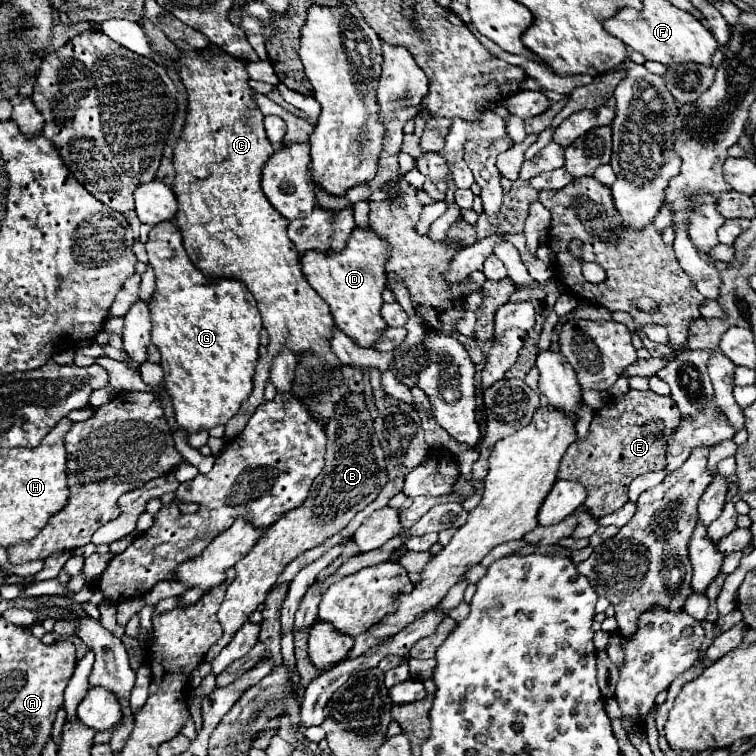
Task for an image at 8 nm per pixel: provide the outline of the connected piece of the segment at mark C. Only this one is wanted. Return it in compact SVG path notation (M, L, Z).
M184 51L180 57L180 77L188 89L188 115L184 131L174 147L176 179L172 191L178 197L178 213L174 221L182 233L190 261L206 277L238 279L258 301L264 327L270 335L270 345L268 353L260 357L254 377L268 379L270 363L282 349L290 349L294 355L314 353L330 363L332 369L340 369L340 359L330 351L330 337L334 331L334 317L330 315L330 307L304 279L300 271L300 255L286 235L288 221L270 205L270 201L266 201L266 195L260 189L262 167L274 155L274 147L266 139L262 125L264 115L252 97L254 91L248 87L250 77L244 65L244 61L226 53L212 55L208 51Z

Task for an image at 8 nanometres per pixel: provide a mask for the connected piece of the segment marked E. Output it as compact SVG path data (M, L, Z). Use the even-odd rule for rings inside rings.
M630 389L626 395L606 404L592 417L586 439L574 441L560 461L558 479L570 479L586 487L586 509L594 519L614 513L628 501L628 485L642 473L664 469L666 439L680 425L680 411L672 397L654 391Z

